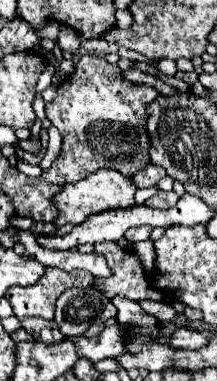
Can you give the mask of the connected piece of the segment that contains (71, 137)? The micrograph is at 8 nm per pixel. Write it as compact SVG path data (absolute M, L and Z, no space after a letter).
M84 55L76 63L76 71L58 85L58 93L56 93L54 101L46 103L46 117L62 133L62 151L54 159L52 167L42 171L44 181L54 183L54 185L76 183L104 167L116 169L128 177L136 175L142 167L146 167L150 163L150 157L148 157L150 139L146 133L146 121L148 121L146 107L148 107L148 103L152 103L158 97L160 97L160 93L154 87L126 81L122 75L122 69L118 65L108 63L104 57Z

